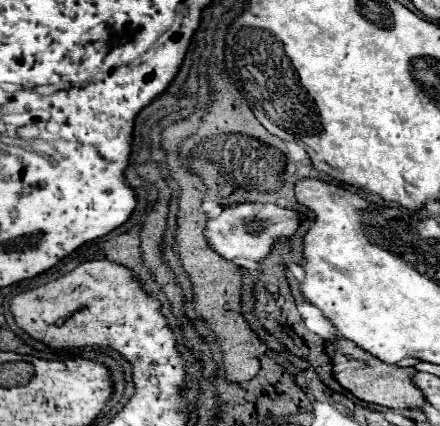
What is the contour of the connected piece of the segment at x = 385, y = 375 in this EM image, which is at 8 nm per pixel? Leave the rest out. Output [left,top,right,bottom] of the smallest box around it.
[324,338,424,408]

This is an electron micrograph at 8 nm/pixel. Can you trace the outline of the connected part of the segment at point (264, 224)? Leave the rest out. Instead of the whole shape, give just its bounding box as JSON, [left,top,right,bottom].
[204,202,300,262]

